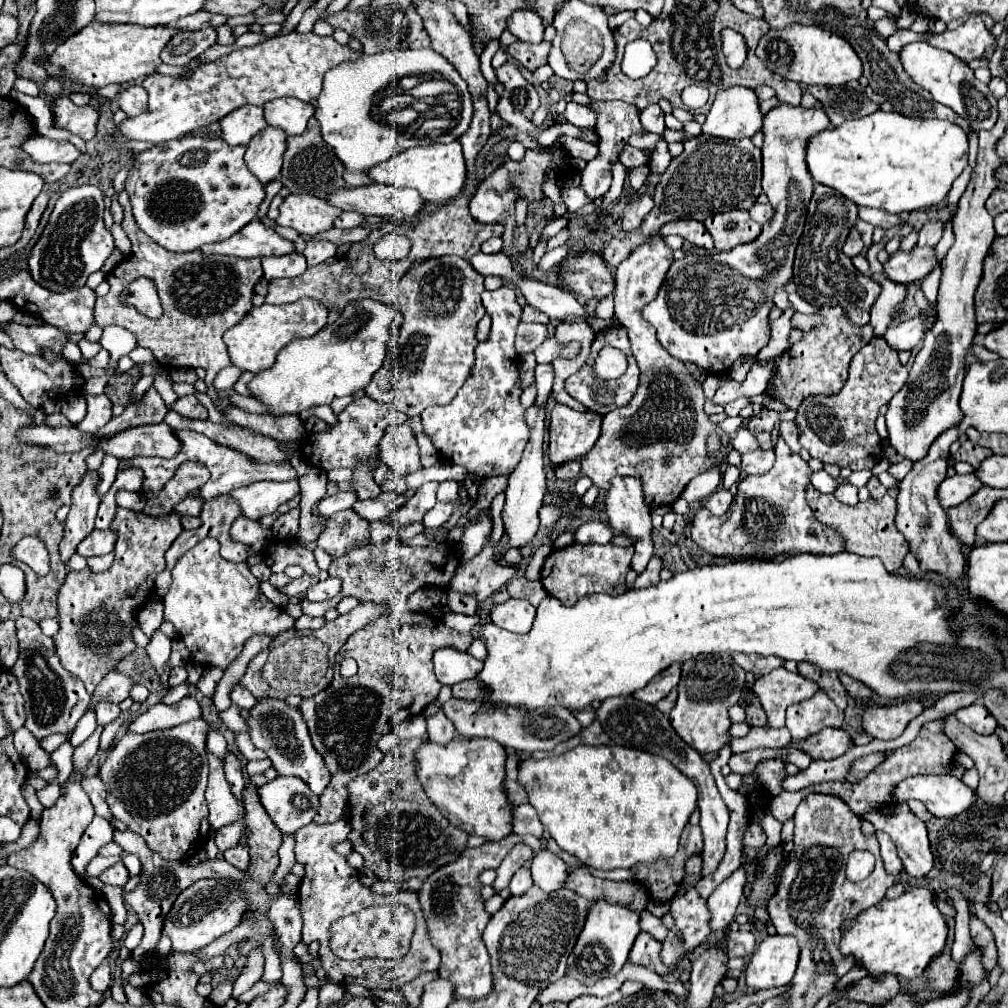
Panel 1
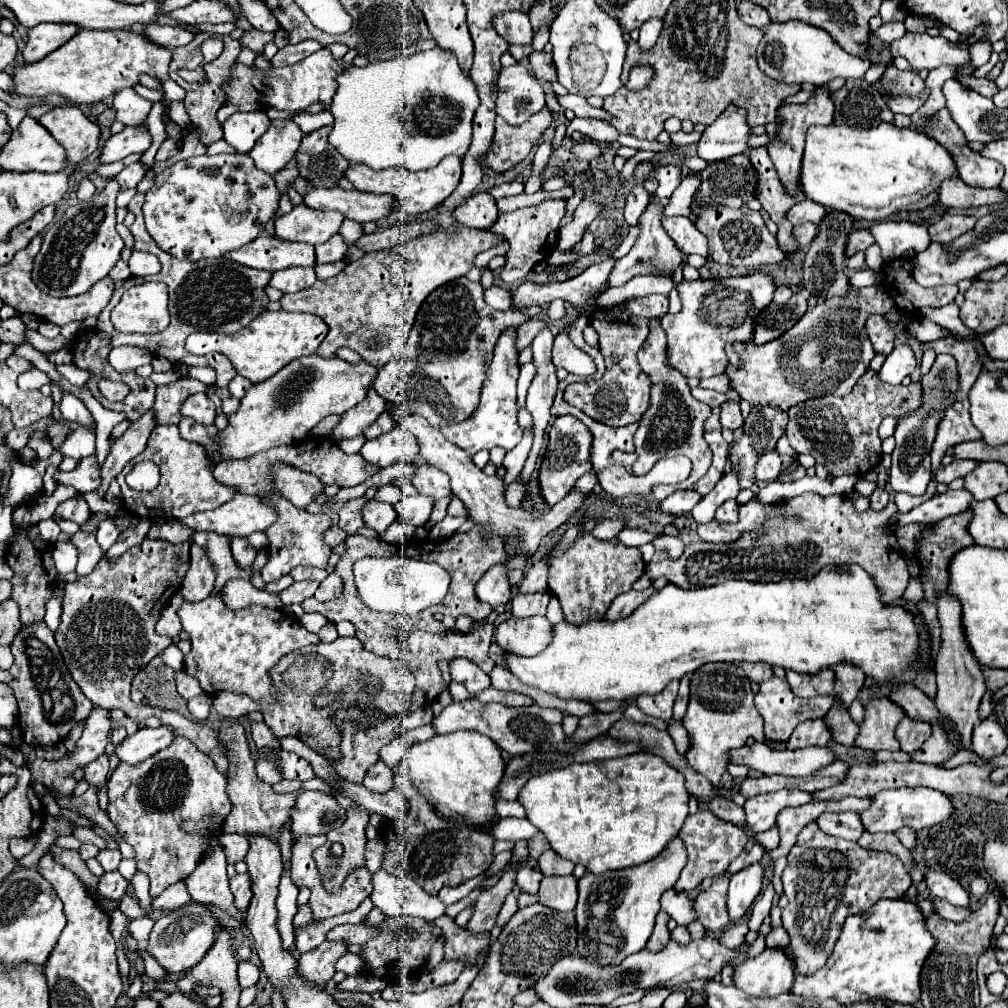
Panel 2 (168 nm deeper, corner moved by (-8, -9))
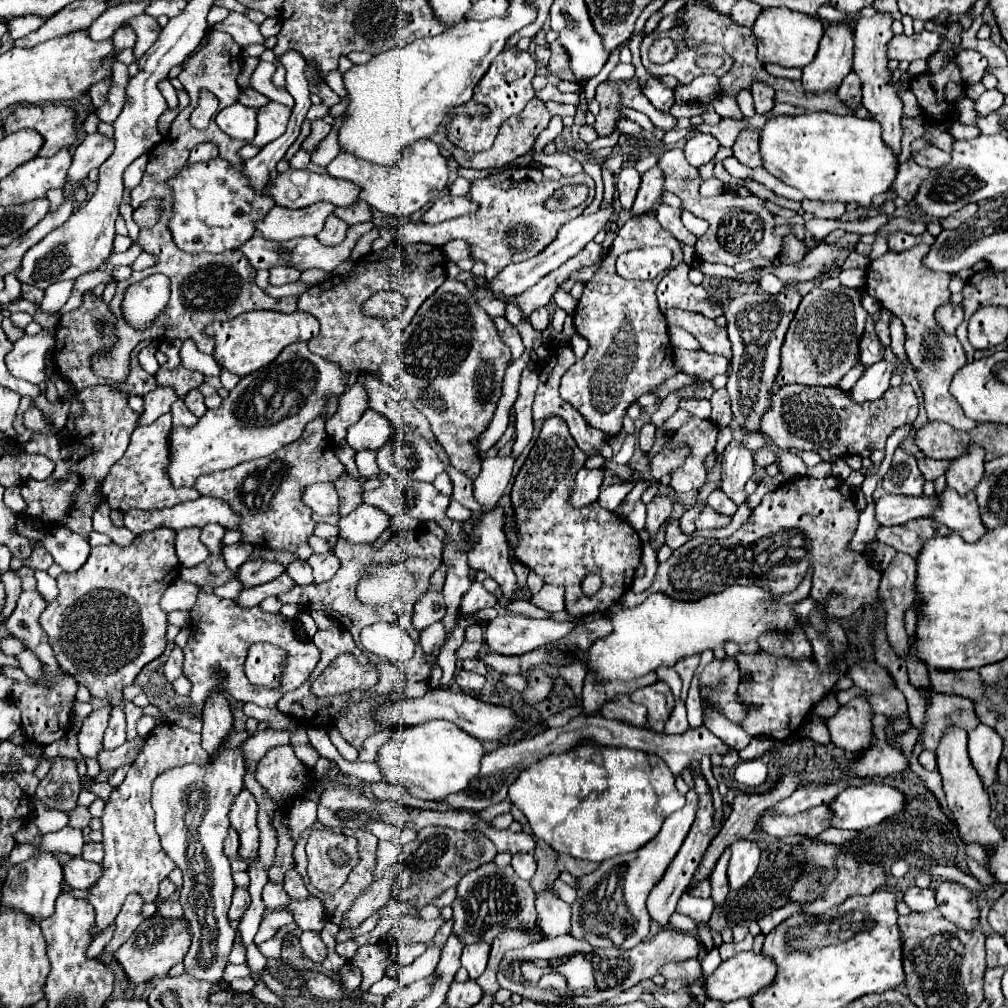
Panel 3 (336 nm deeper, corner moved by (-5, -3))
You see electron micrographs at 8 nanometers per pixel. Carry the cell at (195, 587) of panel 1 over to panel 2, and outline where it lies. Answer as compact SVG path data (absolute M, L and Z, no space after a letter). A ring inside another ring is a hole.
M221 592L195 604L183 604L177 610L177 616L191 640L191 652L185 658L185 672L195 676L201 682L201 688L211 696L215 696L215 692L231 690L249 694L253 700L265 704L275 702L279 692L269 686L269 668L283 654L319 642L317 634L307 632L297 620L281 610L249 606L235 612L227 608L221 600Z

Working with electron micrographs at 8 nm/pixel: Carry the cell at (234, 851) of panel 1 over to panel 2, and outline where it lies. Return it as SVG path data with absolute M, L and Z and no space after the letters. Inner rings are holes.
M247 872L235 874L231 878L231 892L235 896L235 906L245 912L249 906L249 900L251 900L251 878Z

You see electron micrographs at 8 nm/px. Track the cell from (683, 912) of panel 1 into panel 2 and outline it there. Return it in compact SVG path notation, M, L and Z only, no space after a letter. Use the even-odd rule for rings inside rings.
M719 874L711 888L701 892L697 900L693 902L693 910L697 914L697 922L703 924L707 932L723 932L729 924L727 908L725 908L725 886L729 878L725 874Z

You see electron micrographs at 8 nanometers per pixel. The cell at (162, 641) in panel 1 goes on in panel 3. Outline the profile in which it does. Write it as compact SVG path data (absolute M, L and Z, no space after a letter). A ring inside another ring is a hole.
M180 576L168 586L168 590L164 592L160 604L166 612L172 610L192 610L192 606L196 604L196 598L200 594L200 588L196 584L184 582Z

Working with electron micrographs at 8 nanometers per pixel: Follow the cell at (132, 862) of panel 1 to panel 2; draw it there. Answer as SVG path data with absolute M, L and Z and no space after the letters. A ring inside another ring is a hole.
M125 895L120 900L119 910L121 910L132 921L137 918L142 918L145 915L145 911L140 907L137 899Z

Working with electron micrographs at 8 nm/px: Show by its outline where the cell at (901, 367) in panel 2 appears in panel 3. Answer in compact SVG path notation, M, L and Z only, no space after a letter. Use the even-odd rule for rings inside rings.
M880 360L878 364L864 370L864 374L858 378L858 382L850 388L850 398L856 404L878 400L888 388L890 388L890 376L894 372L894 364Z

